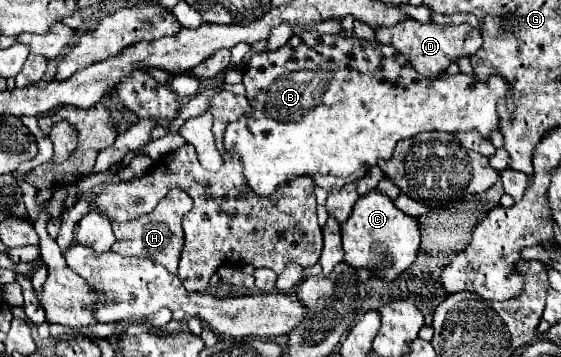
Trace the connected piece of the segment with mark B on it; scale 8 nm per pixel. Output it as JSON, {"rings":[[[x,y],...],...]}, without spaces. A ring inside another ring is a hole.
{"rings":[[[300,31],[296,35],[290,37],[290,41],[280,47],[278,51],[270,53],[254,53],[248,61],[248,69],[246,69],[246,97],[252,105],[252,115],[250,117],[240,117],[236,123],[230,123],[226,127],[226,135],[224,135],[224,145],[228,151],[240,155],[242,163],[244,163],[244,177],[248,181],[248,185],[258,193],[258,195],[270,195],[280,183],[286,183],[290,179],[296,179],[300,175],[308,175],[312,177],[314,185],[320,185],[326,191],[338,191],[342,185],[346,183],[354,183],[358,179],[364,177],[364,173],[376,165],[376,159],[390,159],[392,151],[396,147],[396,143],[400,139],[408,139],[414,137],[422,131],[448,131],[448,133],[460,133],[460,131],[478,131],[482,137],[490,137],[492,131],[500,129],[500,119],[498,119],[498,103],[506,101],[508,111],[512,113],[516,109],[514,105],[514,95],[512,95],[512,85],[500,77],[498,73],[490,75],[486,81],[480,81],[474,75],[464,75],[464,73],[456,73],[456,75],[448,75],[448,73],[440,73],[438,77],[424,77],[420,75],[412,63],[408,61],[408,57],[404,57],[402,53],[398,53],[394,49],[394,45],[372,45],[368,41],[358,39],[354,33],[350,31],[342,31],[342,33],[334,33],[334,35],[320,35],[318,31]]]}

